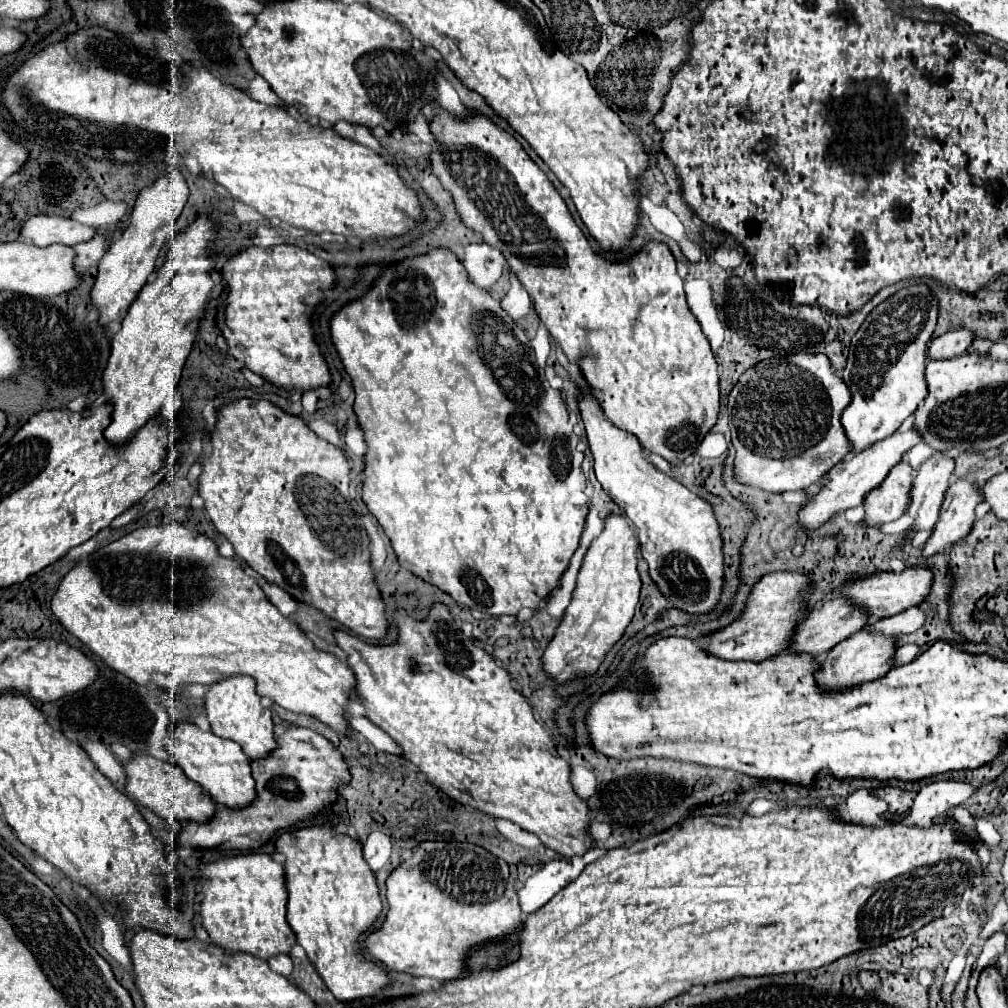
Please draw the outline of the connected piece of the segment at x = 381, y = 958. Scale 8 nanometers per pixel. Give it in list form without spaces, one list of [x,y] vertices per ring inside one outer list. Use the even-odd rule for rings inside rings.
[[[457,841],[419,843],[413,849],[411,859],[405,859],[387,877],[387,903],[389,909],[383,921],[363,941],[367,955],[389,971],[401,971],[413,977],[433,977],[439,981],[461,977],[465,971],[465,953],[469,949],[513,933],[523,921],[507,863],[479,845]]]

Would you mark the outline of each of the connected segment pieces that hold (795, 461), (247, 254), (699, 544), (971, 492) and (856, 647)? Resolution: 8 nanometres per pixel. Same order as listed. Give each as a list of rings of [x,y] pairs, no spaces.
[[[823,353],[773,357],[747,369],[731,389],[727,403],[735,447],[735,481],[771,493],[799,491],[819,483],[849,453],[839,421],[849,397],[847,385],[831,371]]]
[[[251,245],[235,255],[231,255],[221,271],[227,285],[225,311],[217,311],[215,323],[221,335],[227,341],[229,353],[245,363],[247,369],[261,375],[263,379],[283,387],[283,389],[315,389],[331,383],[331,375],[325,359],[319,353],[317,343],[313,341],[313,329],[309,325],[309,315],[313,307],[323,299],[323,287],[331,287],[335,275],[327,261],[321,261],[309,249],[297,245],[273,245],[257,247]]]
[[[589,393],[579,399],[579,411],[593,453],[597,481],[637,527],[641,553],[649,563],[651,579],[673,607],[687,613],[709,613],[723,587],[721,537],[711,505],[655,469],[643,457],[637,437],[617,429]]]
[[[957,479],[947,489],[945,501],[941,503],[941,517],[923,549],[925,559],[953,547],[971,531],[975,521],[975,505],[979,501],[983,501],[981,491],[967,479]]]
[[[859,631],[853,637],[835,645],[821,661],[821,673],[817,673],[817,681],[825,685],[825,689],[841,685],[861,685],[861,681],[875,681],[889,671],[889,661],[895,653],[895,637],[873,635],[867,631]]]

